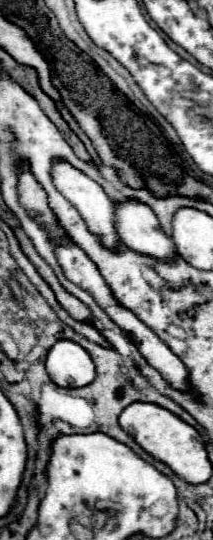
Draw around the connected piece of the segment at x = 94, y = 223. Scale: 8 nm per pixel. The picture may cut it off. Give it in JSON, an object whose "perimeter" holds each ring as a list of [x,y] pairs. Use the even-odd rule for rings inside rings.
{"perimeter":[[[55,160],[55,164],[51,166],[51,176],[53,176],[55,188],[79,210],[79,214],[87,222],[89,230],[99,236],[101,244],[107,246],[107,248],[113,248],[119,242],[119,236],[117,236],[115,226],[113,226],[115,224],[115,220],[113,220],[113,202],[109,200],[105,190],[95,180],[91,180],[87,174],[79,172],[75,166],[67,164],[65,160]]]}

